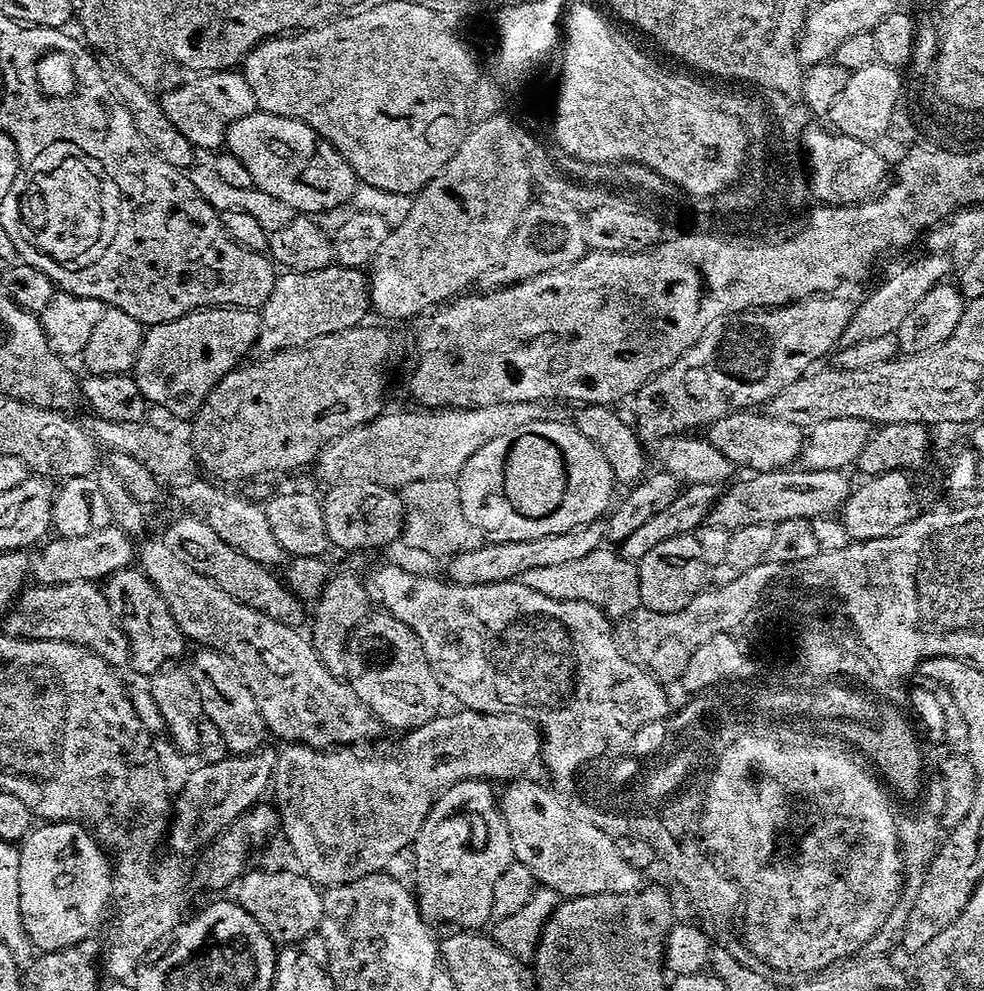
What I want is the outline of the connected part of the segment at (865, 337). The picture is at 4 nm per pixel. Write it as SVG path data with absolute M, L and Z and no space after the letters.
M930 254L926 258L912 263L886 281L876 292L872 293L853 311L852 320L844 331L843 343L846 346L860 345L870 340L897 335L910 313L926 298L930 290L949 279L952 264L944 254Z

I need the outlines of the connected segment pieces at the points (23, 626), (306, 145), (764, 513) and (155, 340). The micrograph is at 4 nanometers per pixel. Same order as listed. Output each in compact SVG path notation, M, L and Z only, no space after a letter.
M74 583L50 588L43 586L31 588L21 593L11 609L4 628L6 636L72 643L98 654L112 667L126 668L131 665L128 636L114 616L113 608L101 587L95 583Z
M257 110L228 131L227 151L238 158L250 172L255 187L270 194L273 198L292 207L297 214L316 214L312 212L332 212L343 204L348 204L356 196L358 181L356 171L337 152L336 147L327 140L320 139L316 131L297 120L271 116L269 112Z
M781 470L779 472L765 472L753 475L752 479L742 482L730 490L729 488L718 499L712 513L710 522L713 527L729 530L745 529L746 526L770 525L777 527L788 520L804 519L815 521L816 518L828 516L834 512L839 513L852 493L852 485L843 471L818 471L807 470Z
M228 307L206 308L183 316L181 320L158 324L147 329L144 345L136 360L134 377L137 386L140 387L141 397L149 405L157 404L158 407L165 408L170 415L177 416L185 422L191 421L204 405L205 398L218 386L218 382L222 382L245 363L244 355L255 349L260 337L260 312L256 310L243 312L240 308Z

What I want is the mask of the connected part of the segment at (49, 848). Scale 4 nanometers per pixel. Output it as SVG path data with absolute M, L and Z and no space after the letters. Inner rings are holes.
M48 822L40 829L32 830L18 849L18 870L44 870L46 856L50 862L50 876L44 876L44 872L18 872L21 880L21 922L30 944L32 940L33 946L40 948L41 953L62 952L89 939L99 926L108 903L114 900L114 868L95 835L79 822ZM58 886L62 886L64 892L56 892ZM76 906L80 906L80 912L70 912Z

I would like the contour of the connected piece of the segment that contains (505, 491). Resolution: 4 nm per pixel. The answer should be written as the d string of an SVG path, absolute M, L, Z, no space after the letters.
M521 430L514 434L502 434L504 442L508 442L508 450L506 452L506 460L504 470L502 470L502 516L508 518L522 518L524 520L536 520L536 516L544 516L544 514L554 514L558 516L558 512L562 512L562 508L566 508L566 502L570 499L570 492L568 492L568 483L570 477L568 474L568 460L566 456L560 453L560 448L552 440L547 440L544 436L539 436L536 430Z

